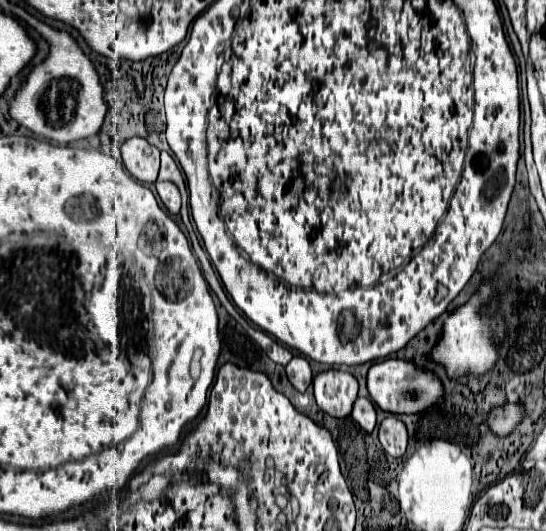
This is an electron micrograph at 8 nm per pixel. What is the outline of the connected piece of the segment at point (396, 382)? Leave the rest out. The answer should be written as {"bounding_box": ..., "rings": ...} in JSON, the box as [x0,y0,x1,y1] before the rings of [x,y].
{"bounding_box":[367,359,443,413],"rings":[[[385,359],[373,363],[367,373],[367,391],[369,397],[389,413],[419,413],[425,407],[443,401],[443,385],[437,381],[437,377],[423,369],[415,369],[415,365],[403,359]]]}

